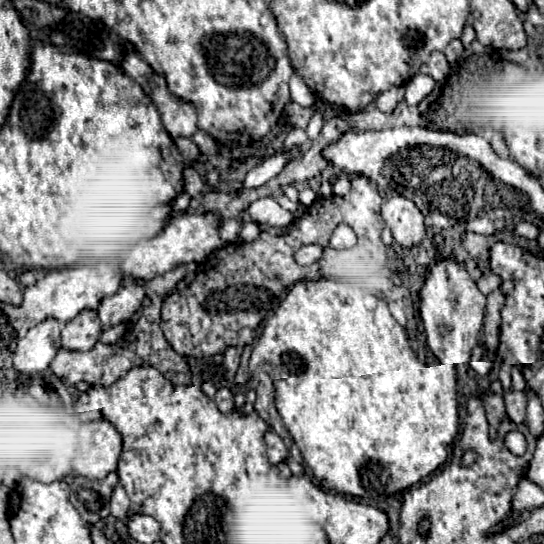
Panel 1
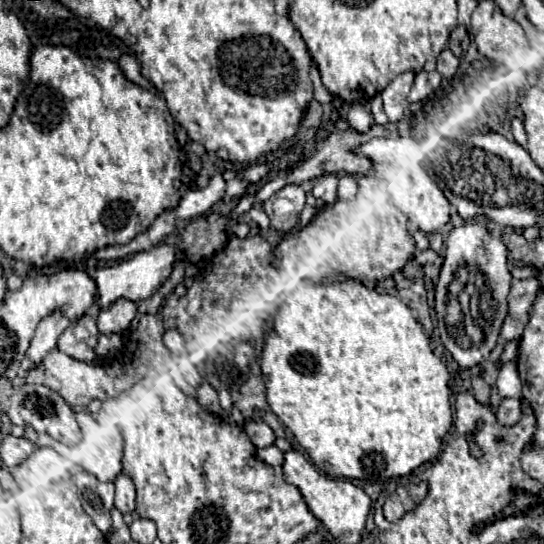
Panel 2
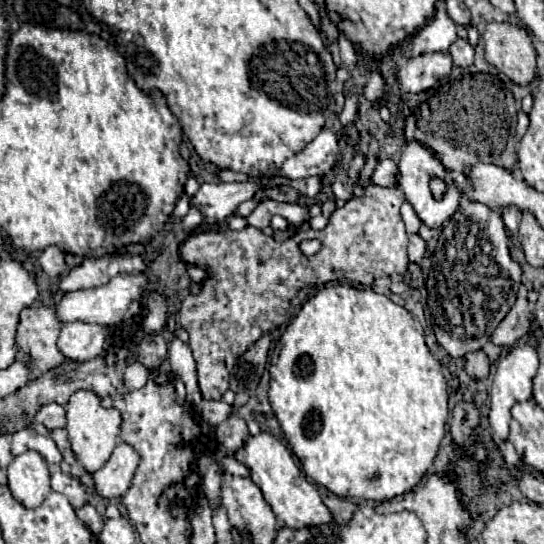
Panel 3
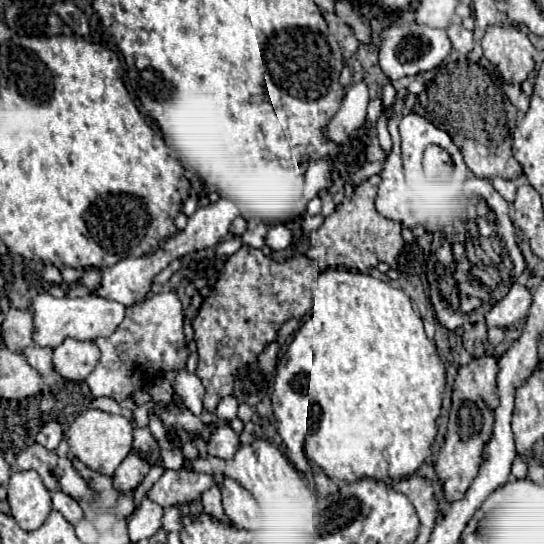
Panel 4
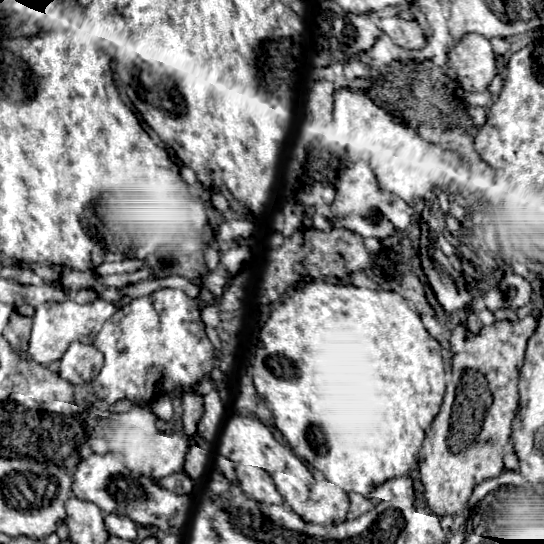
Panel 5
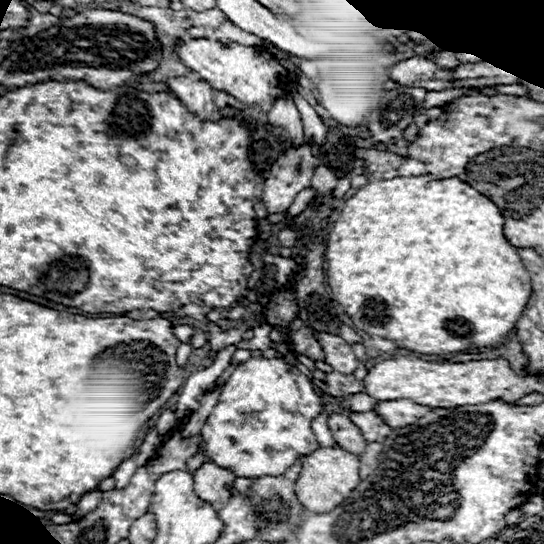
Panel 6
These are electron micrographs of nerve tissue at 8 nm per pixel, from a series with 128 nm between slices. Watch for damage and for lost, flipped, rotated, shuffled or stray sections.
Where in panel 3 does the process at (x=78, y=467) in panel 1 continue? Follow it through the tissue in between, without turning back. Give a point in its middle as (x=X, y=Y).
(x=94, y=431)

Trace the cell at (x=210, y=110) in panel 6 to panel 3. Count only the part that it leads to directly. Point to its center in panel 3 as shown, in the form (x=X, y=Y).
(x=316, y=161)

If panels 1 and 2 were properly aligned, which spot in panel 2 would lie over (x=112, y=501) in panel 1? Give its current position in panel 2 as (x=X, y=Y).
(x=117, y=503)

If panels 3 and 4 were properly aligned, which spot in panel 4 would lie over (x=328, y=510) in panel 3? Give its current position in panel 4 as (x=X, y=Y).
(x=326, y=495)

